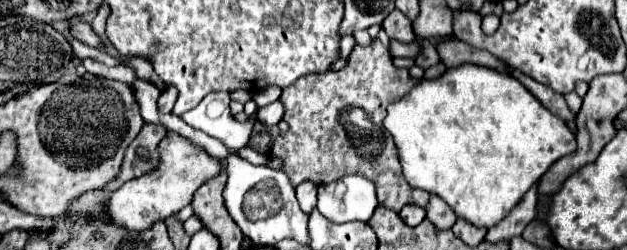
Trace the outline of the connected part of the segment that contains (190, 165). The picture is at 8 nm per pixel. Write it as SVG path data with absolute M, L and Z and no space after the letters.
M168 131L168 137L162 139L160 157L162 163L156 171L142 175L140 179L132 179L114 191L110 203L106 205L106 211L114 223L122 223L132 231L146 231L158 219L166 219L190 205L194 191L222 171L222 161L210 157L202 147L178 135L176 131Z

